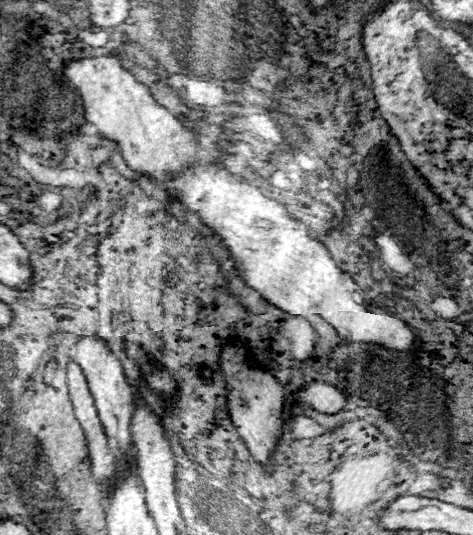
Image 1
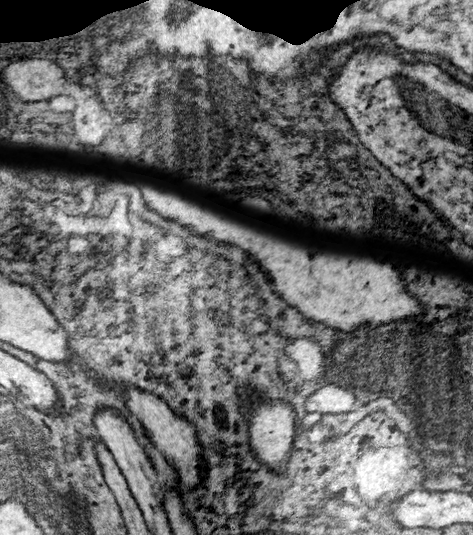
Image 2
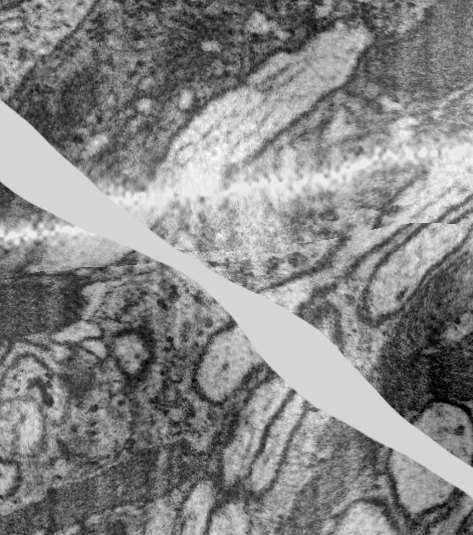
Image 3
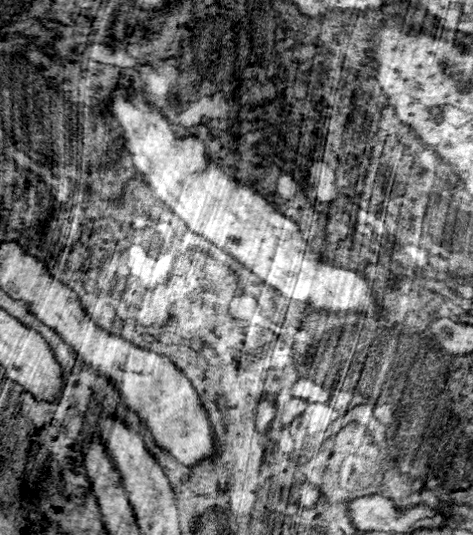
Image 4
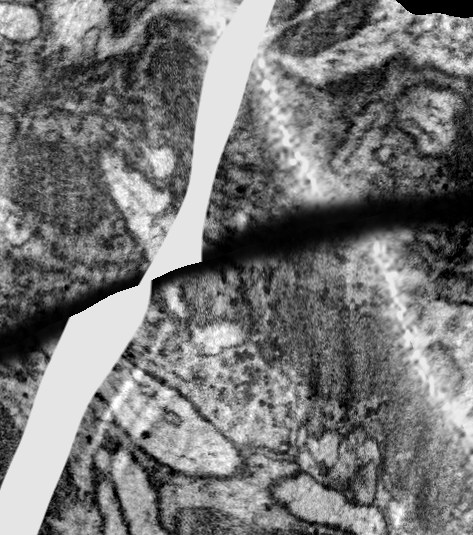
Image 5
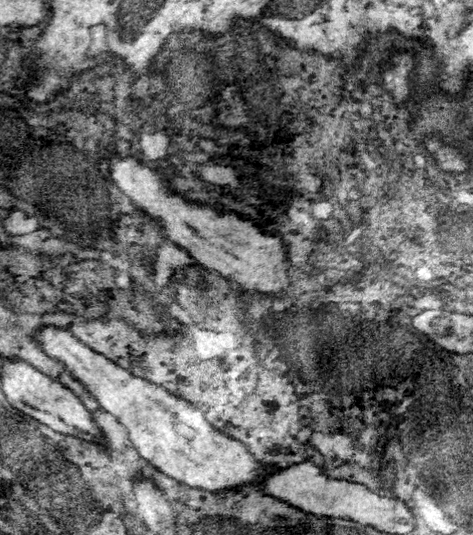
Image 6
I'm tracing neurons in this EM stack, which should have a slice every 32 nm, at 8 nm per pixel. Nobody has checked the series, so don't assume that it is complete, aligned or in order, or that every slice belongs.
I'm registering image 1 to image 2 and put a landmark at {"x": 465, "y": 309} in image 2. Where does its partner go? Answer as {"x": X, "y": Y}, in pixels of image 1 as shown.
{"x": 450, "y": 346}

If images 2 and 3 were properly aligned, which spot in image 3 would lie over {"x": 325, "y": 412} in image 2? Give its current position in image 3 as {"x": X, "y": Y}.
{"x": 78, "y": 342}

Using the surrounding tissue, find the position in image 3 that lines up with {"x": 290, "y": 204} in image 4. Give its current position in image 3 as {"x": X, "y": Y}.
{"x": 180, "y": 117}

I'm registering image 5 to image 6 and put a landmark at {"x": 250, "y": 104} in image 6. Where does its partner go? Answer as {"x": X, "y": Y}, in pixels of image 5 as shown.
{"x": 261, "y": 152}

